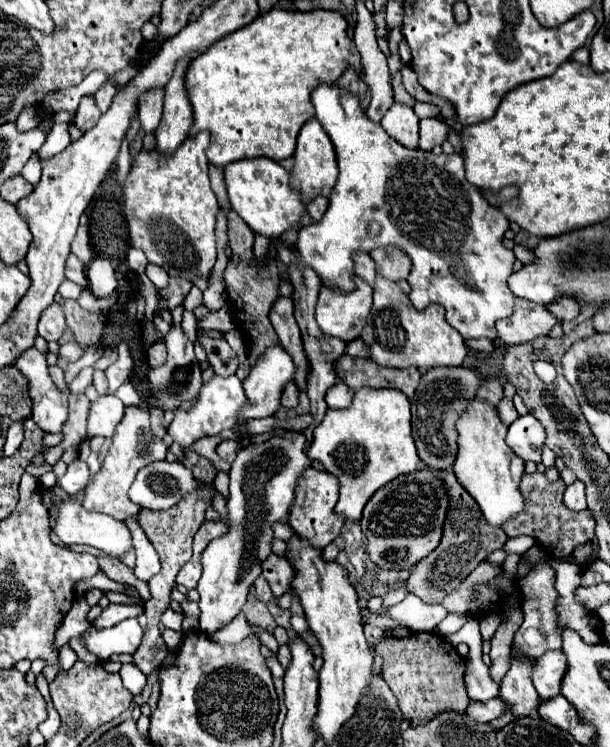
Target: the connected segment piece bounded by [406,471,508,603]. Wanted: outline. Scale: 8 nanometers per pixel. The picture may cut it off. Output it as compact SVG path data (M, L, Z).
M434 471L438 473L448 489L450 495L450 509L448 509L448 517L444 523L444 535L440 545L426 557L422 559L414 571L410 573L406 585L408 591L418 595L424 603L438 603L442 601L450 591L454 591L494 549L504 547L504 543L508 541L506 533L502 529L492 529L492 525L488 525L488 521L484 519L478 503L466 493L466 489L456 481L454 473L444 473L444 471Z

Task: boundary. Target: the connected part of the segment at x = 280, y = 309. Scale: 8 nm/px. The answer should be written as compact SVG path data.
M280 297L270 311L270 321L280 337L280 345L284 351L290 353L294 365L296 365L296 387L300 391L306 391L306 377L308 377L308 359L302 349L302 339L300 339L300 329L294 321L292 315L292 299L290 297Z

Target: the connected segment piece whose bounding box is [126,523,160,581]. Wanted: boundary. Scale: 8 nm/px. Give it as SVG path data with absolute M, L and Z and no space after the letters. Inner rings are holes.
M126 523L132 537L134 537L134 549L138 555L136 567L134 567L134 575L140 581L150 581L158 571L160 571L160 559L156 549L152 547L152 543L148 541L148 537L144 535L144 531L140 529L138 523Z

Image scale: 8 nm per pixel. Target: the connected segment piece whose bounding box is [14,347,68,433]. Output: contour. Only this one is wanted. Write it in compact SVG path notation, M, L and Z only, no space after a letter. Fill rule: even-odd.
M28 349L14 363L30 383L32 419L44 433L60 433L68 419L68 397L52 383L48 375L46 355Z

